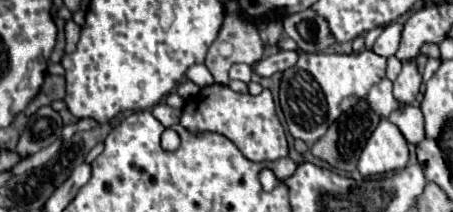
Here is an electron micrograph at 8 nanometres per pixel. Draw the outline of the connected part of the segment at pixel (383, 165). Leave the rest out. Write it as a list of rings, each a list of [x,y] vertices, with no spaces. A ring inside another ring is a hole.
[[[381,120],[375,132],[371,134],[361,158],[357,162],[357,170],[363,176],[383,174],[391,170],[399,170],[409,160],[409,148],[403,134],[389,120]]]

